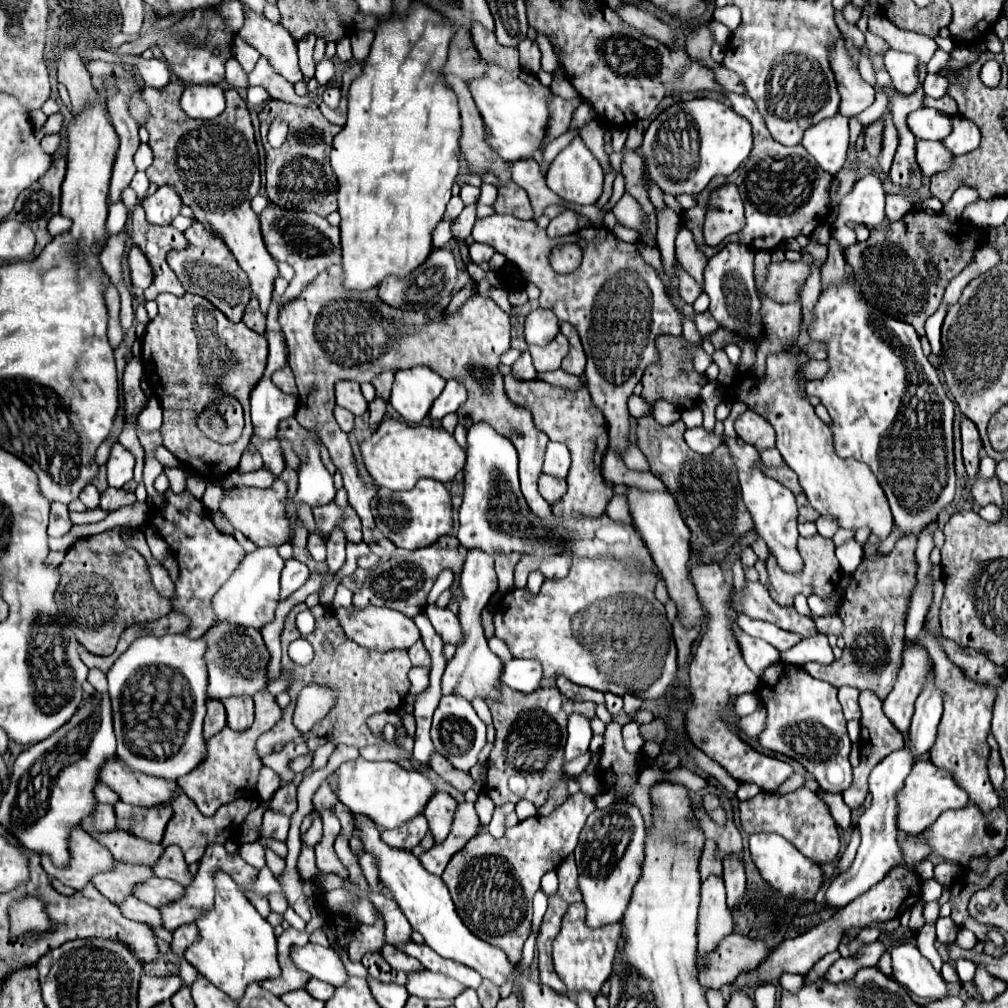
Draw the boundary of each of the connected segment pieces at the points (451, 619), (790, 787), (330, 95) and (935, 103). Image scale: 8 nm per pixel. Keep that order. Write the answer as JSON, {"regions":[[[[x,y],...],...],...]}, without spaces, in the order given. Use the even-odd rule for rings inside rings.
{"regions":[[[[435,603],[427,605],[425,613],[445,643],[455,643],[455,645],[459,643],[461,631],[459,631],[459,619],[455,613],[451,613],[447,607],[439,607]]],[[[791,775],[777,791],[773,791],[773,795],[777,795],[777,797],[783,797],[783,795],[787,795],[787,793],[791,793],[791,791],[795,791],[795,789],[799,789],[799,787],[807,787],[807,789],[811,789],[811,791],[819,791],[819,785],[815,783],[815,779],[805,779],[805,777],[801,777],[801,775]]],[[[327,87],[323,91],[323,101],[331,107],[331,109],[337,109],[339,107],[339,101],[341,101],[341,89],[339,87]]],[[[943,95],[943,97],[939,97],[939,99],[925,97],[925,99],[923,99],[923,105],[933,107],[933,109],[937,109],[937,111],[943,111],[943,113],[947,113],[947,115],[951,115],[951,117],[958,114],[957,103],[955,103],[955,99],[951,99],[949,95]]]]}

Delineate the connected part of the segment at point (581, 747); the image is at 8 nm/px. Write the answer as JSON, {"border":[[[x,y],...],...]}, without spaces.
{"border":[[[581,713],[569,715],[567,731],[569,731],[569,739],[565,745],[565,761],[571,761],[573,757],[579,757],[589,749],[589,741],[591,741],[593,733],[591,733],[589,719]]]}

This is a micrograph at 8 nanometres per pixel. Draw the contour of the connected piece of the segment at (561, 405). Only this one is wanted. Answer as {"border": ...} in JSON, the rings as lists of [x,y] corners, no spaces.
{"border":[[[505,377],[505,391],[513,399],[513,403],[529,409],[533,413],[535,425],[551,439],[561,441],[571,451],[571,469],[567,475],[567,493],[551,505],[555,515],[569,515],[571,511],[581,515],[601,515],[605,513],[607,501],[613,497],[611,485],[605,483],[601,475],[601,461],[609,447],[607,425],[601,411],[593,405],[587,387],[583,385],[577,391],[569,391],[563,387],[549,385],[541,379],[533,381],[515,381],[513,377]]]}

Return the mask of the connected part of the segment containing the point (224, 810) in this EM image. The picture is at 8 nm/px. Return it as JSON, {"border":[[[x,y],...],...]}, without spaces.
{"border":[[[180,786],[176,787],[176,795],[172,802],[173,817],[171,821],[167,823],[167,829],[165,829],[165,835],[163,835],[163,841],[161,845],[167,847],[167,845],[179,845],[183,855],[185,855],[185,861],[187,863],[195,863],[195,861],[201,861],[205,849],[211,845],[211,843],[219,843],[219,845],[225,845],[225,841],[233,839],[237,833],[239,833],[239,827],[241,823],[245,821],[247,813],[257,809],[257,801],[247,801],[247,799],[235,799],[223,807],[217,809],[217,813],[213,817],[205,817],[199,813],[199,809],[191,803],[191,800],[183,792]]]}

